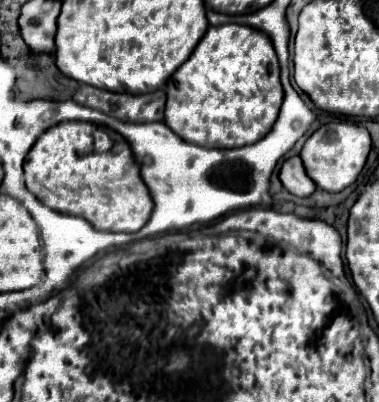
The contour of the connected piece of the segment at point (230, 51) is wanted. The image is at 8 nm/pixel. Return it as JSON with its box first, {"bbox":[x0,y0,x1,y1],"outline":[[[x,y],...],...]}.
{"bbox":[164,24,282,148],"outline":[[[242,24],[210,26],[204,38],[198,42],[190,58],[172,74],[166,84],[166,110],[164,122],[186,142],[212,148],[236,148],[248,146],[264,138],[278,118],[282,104],[282,84],[278,58],[272,40],[256,28]]]}

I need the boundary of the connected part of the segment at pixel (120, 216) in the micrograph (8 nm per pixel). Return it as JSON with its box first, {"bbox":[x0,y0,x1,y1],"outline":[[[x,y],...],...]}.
{"bbox":[24,122,152,232],"outline":[[[60,122],[48,128],[24,160],[26,188],[48,208],[88,220],[104,232],[138,232],[152,214],[152,198],[126,140],[94,122]]]}

